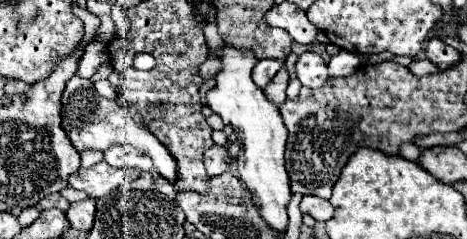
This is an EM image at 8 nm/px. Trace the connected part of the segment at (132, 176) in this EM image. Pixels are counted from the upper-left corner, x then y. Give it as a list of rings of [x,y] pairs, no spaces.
[[[100,161],[88,169],[80,167],[74,175],[68,177],[68,181],[70,181],[70,187],[82,189],[88,193],[88,197],[98,199],[126,183],[136,181],[138,177],[140,177],[140,171],[116,169],[116,167],[110,167],[106,161]]]

